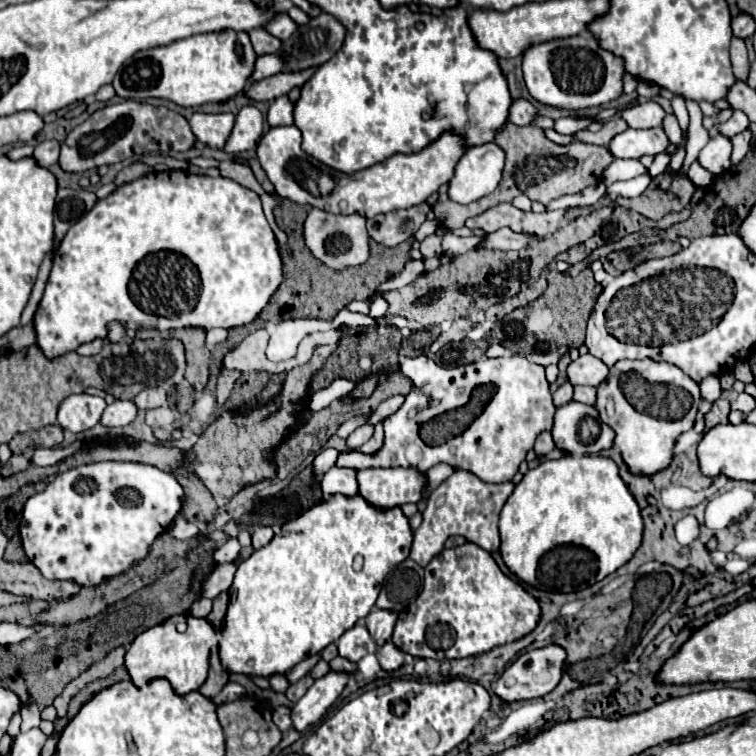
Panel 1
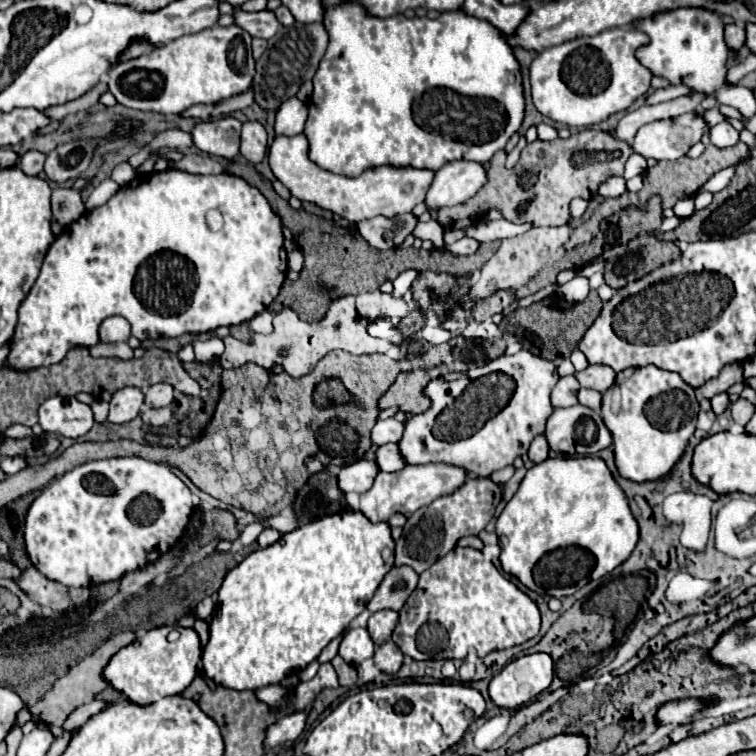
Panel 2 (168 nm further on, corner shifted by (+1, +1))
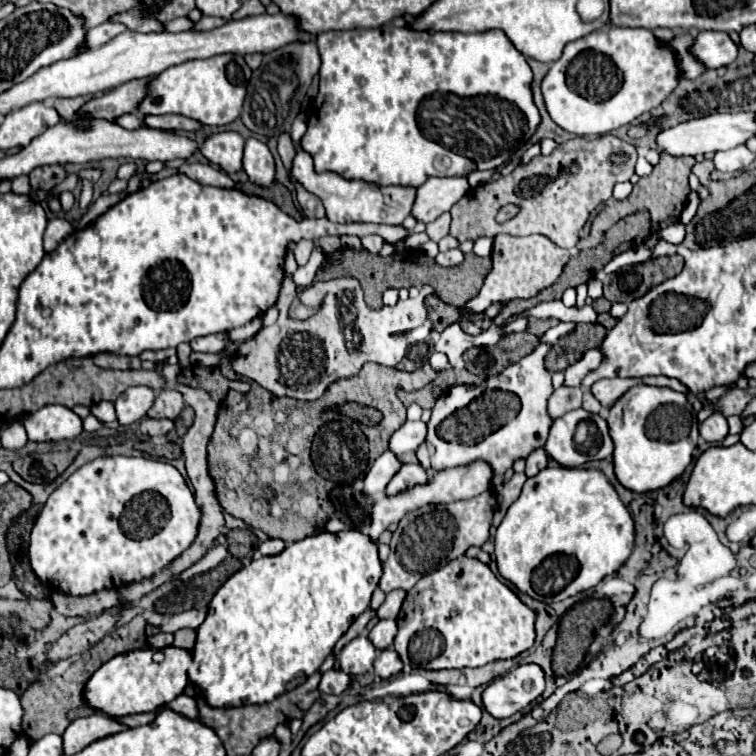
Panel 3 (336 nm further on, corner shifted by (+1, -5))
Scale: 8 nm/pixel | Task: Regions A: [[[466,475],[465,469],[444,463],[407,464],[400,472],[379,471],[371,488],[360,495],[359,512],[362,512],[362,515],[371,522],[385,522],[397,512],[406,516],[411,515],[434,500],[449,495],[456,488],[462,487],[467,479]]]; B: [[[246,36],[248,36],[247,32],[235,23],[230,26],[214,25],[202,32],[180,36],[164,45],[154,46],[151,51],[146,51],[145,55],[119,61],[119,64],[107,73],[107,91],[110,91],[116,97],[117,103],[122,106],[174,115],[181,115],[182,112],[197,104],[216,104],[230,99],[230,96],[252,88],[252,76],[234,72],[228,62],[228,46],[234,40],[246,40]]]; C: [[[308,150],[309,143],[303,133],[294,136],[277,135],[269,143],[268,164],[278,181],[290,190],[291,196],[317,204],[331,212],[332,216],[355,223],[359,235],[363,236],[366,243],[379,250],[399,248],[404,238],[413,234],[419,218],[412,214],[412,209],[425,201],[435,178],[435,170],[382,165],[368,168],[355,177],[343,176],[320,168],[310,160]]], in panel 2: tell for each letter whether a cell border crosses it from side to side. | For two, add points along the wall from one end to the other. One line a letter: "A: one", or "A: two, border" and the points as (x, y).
A: one
B: one
C: two, border (411, 212), (397, 213), (390, 217), (381, 214), (374, 215), (361, 219), (356, 224)

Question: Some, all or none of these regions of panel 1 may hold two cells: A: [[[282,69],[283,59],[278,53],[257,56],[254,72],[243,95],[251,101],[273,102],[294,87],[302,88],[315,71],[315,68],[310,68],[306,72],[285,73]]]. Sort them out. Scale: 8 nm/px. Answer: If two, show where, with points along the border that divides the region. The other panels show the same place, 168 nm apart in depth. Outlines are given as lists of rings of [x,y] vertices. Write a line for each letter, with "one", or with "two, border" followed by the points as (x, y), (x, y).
A: two, border (281, 72), (279, 71), (250, 82)

